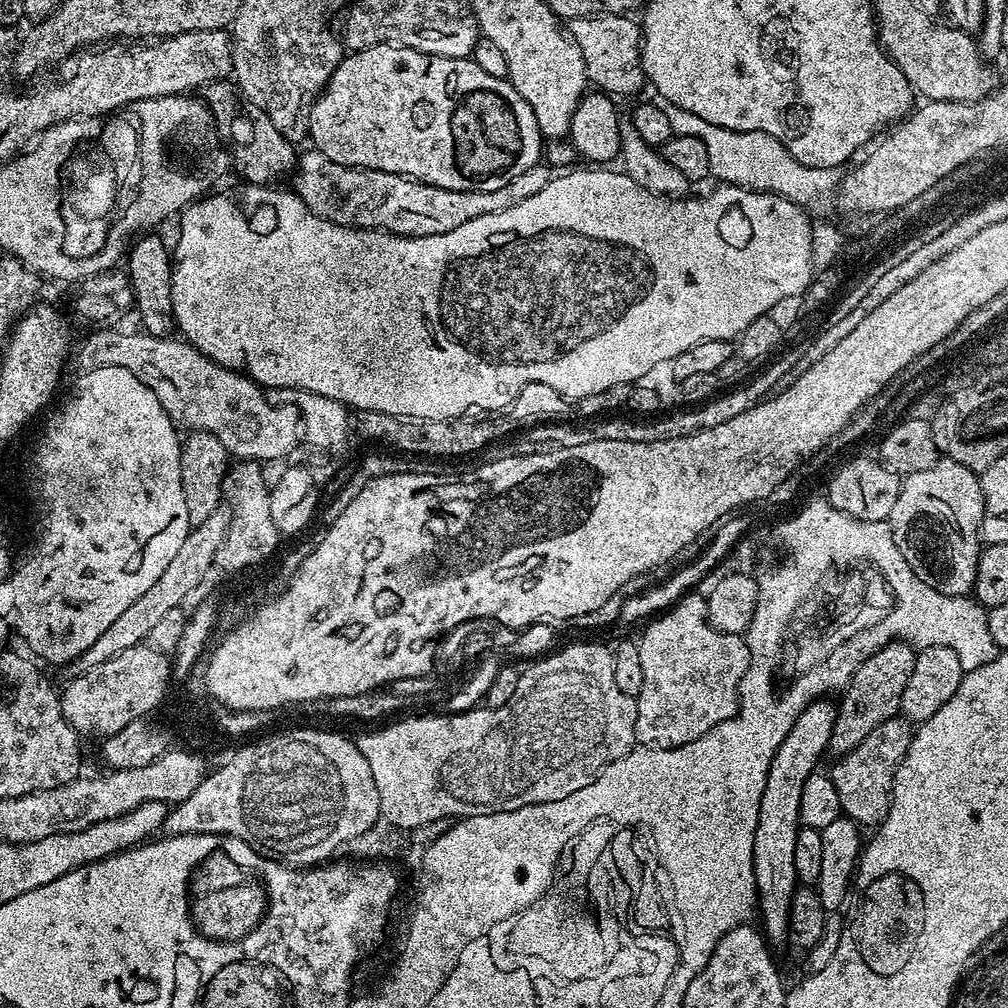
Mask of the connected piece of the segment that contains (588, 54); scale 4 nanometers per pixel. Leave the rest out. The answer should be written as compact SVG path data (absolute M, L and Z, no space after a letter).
M631 15L593 16L571 21L570 35L573 43L582 52L584 73L599 91L613 97L632 96L640 87L645 87L646 77L640 61L642 28L632 21Z

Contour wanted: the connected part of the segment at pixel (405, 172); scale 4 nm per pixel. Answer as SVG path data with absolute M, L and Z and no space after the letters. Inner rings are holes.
M375 44L360 52L349 51L341 59L320 97L312 104L308 115L307 139L312 140L311 147L315 151L321 152L326 158L330 158L330 162L338 162L344 168L382 170L390 174L406 176L409 180L438 186L442 190L462 190L463 192L502 190L502 186L514 182L514 178L518 178L518 174L526 174L526 170L530 170L542 160L542 144L540 148L542 137L538 130L538 122L534 118L534 110L530 110L526 98L522 98L522 94L518 94L518 90L514 90L514 86L508 79L491 77L471 58L428 56L424 52L413 48L402 48L398 44Z

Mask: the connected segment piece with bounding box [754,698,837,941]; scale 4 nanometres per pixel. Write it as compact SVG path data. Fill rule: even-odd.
M821 698L806 706L790 728L790 734L778 746L766 774L766 790L762 790L762 802L758 806L758 826L754 830L754 878L758 920L769 941L785 940L790 936L788 920L792 899L798 887L794 870L794 841L801 830L800 807L806 778L821 767L820 759L828 752L830 734L834 730L837 705L827 704Z

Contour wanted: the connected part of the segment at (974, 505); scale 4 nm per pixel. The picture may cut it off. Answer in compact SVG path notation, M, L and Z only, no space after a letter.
M947 458L937 459L934 466L926 470L907 473L900 485L900 493L894 502L894 510L886 521L892 530L894 546L902 550L902 558L938 594L968 596L975 589L978 564L982 551L980 523L984 517L984 495L980 477L966 466Z

